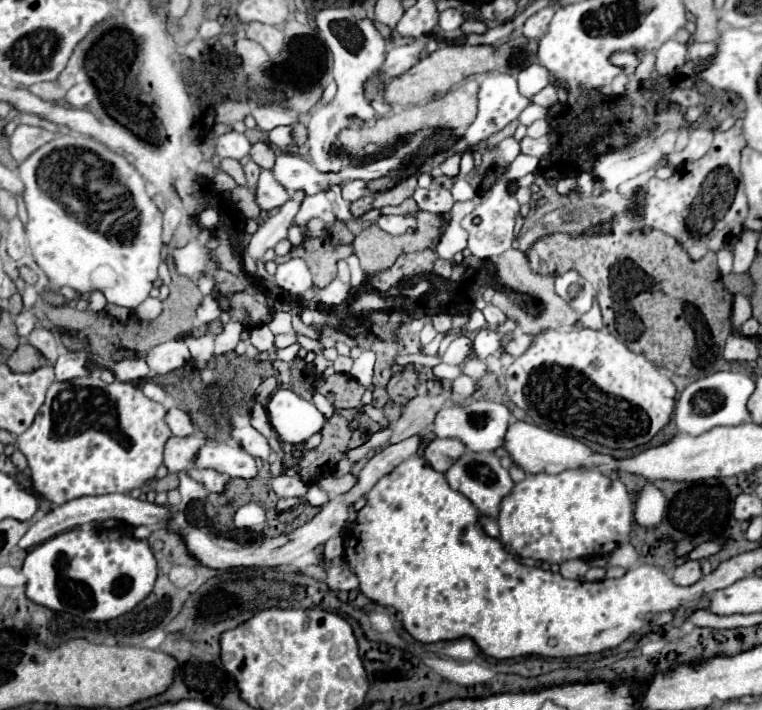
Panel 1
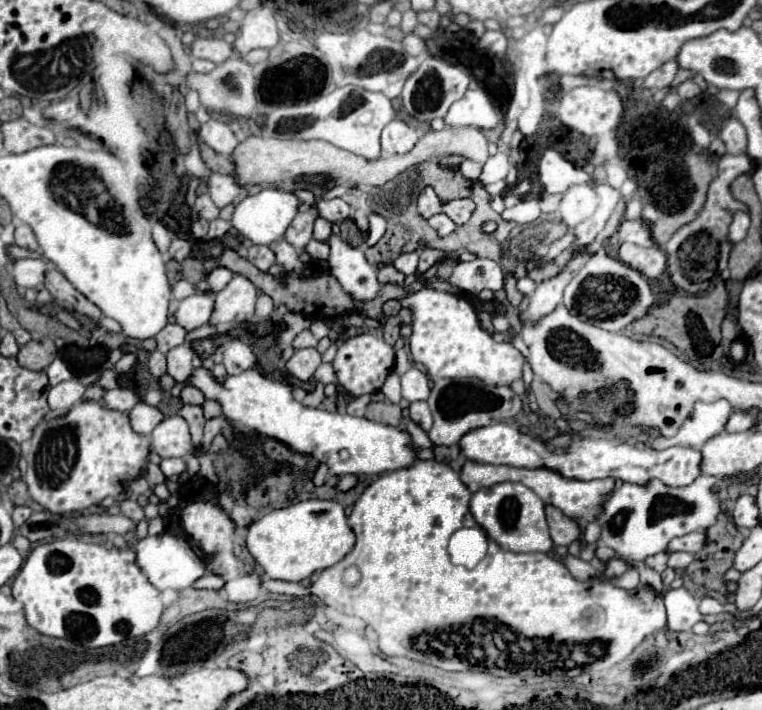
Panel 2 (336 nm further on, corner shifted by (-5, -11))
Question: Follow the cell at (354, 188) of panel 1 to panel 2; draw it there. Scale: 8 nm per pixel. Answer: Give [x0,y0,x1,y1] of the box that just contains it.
[315,198,351,224]

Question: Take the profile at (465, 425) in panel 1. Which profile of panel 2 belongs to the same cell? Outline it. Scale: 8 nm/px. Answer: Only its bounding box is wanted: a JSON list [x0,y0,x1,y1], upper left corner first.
[409,402,433,432]

